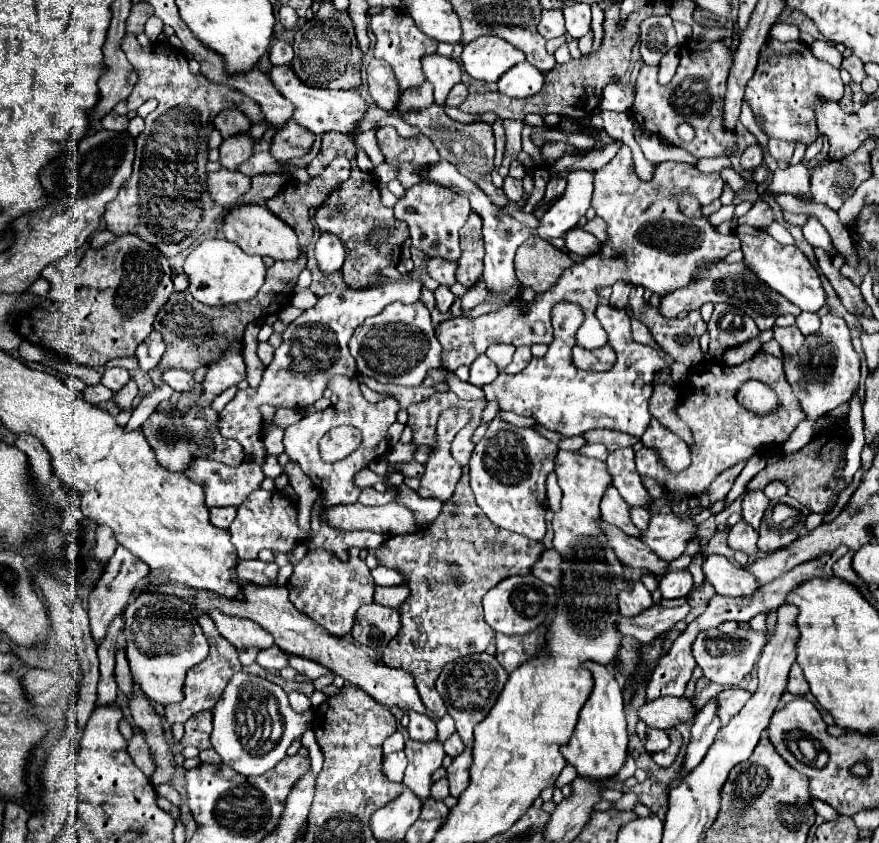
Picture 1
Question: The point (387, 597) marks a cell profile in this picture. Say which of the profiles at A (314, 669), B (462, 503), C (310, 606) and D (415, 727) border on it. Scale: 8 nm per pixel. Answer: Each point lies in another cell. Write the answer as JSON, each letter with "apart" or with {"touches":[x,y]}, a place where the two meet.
{"A":"apart","B":{"touches":[406,596]},"C":{"touches":[373,593]},"D":"apart"}

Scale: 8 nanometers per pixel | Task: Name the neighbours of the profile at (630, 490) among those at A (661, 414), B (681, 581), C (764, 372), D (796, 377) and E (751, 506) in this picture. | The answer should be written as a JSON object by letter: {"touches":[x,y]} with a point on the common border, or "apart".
{"A":"apart","B":"apart","C":{"touches":[635,464]},"D":"apart","E":"apart"}

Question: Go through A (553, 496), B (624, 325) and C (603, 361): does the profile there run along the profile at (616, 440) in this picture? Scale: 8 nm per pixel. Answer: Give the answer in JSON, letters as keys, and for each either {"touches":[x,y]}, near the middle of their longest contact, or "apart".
{"A":"apart","B":{"touches":[612,429]},"C":"apart"}

